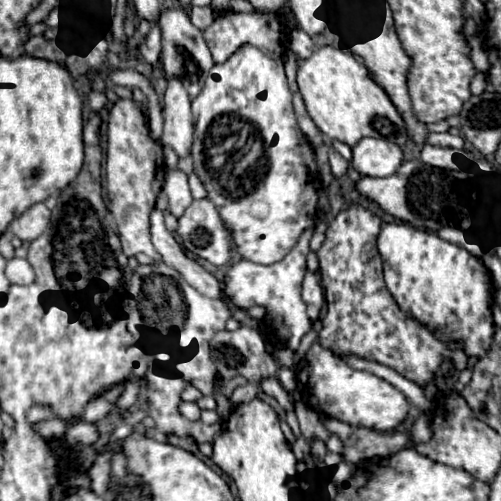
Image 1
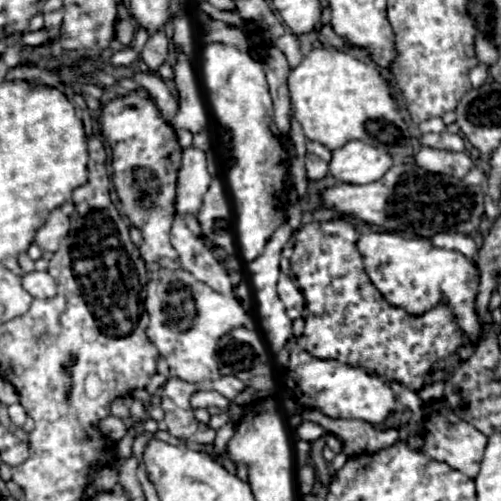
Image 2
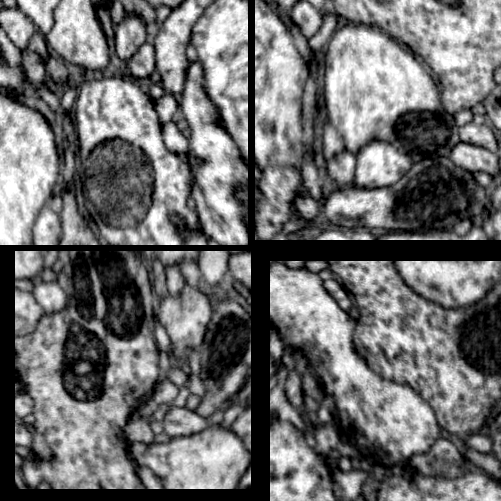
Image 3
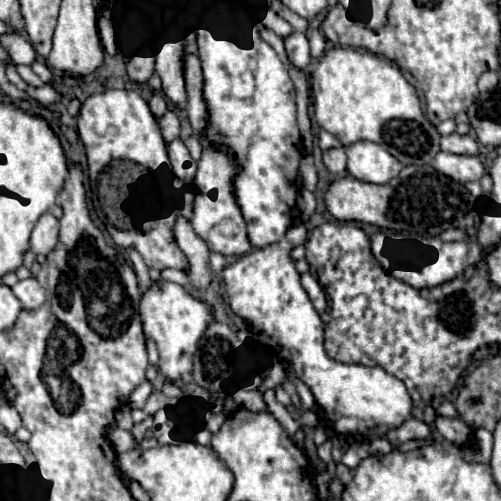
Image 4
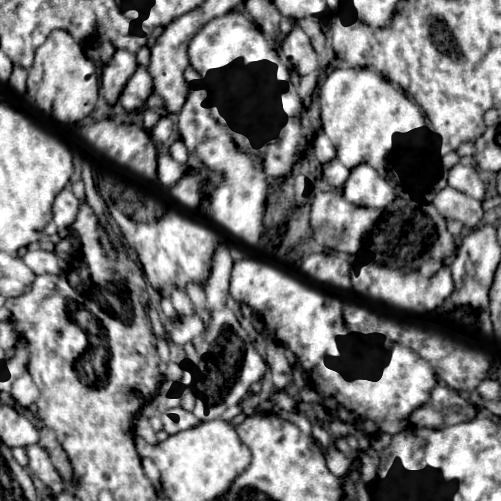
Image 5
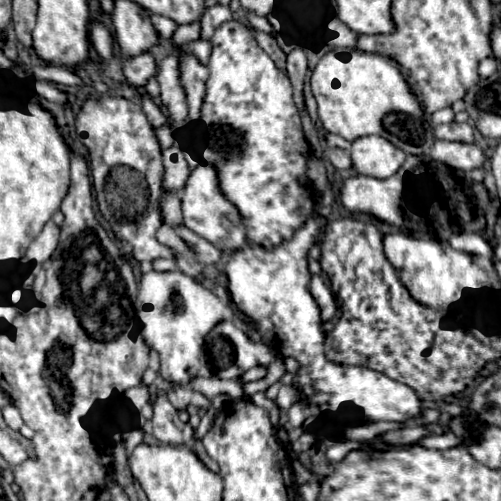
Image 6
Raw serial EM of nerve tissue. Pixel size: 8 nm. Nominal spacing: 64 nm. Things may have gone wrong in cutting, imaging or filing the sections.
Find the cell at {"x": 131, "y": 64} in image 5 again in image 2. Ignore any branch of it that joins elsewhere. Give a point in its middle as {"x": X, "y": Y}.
{"x": 151, "y": 0}

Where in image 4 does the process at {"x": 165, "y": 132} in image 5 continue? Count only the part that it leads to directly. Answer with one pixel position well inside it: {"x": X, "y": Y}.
{"x": 170, "y": 123}

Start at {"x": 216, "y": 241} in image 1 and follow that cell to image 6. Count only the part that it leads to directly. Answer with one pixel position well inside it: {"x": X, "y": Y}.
{"x": 206, "y": 212}

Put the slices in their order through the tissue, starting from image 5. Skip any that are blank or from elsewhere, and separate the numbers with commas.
5, 3, 4, 6, 2, 1

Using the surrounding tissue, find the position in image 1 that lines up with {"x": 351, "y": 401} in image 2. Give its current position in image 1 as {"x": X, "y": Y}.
{"x": 360, "y": 405}

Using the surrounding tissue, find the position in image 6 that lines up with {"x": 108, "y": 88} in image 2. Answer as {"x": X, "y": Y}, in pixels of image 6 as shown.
{"x": 86, "y": 92}

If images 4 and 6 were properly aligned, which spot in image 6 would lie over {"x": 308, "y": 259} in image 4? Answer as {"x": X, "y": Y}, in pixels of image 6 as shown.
{"x": 320, "y": 263}

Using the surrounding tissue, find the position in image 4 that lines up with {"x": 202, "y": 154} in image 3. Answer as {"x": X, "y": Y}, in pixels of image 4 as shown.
{"x": 212, "y": 169}

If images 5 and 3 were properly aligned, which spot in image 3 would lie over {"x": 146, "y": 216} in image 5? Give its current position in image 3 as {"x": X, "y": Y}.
{"x": 129, "y": 226}

